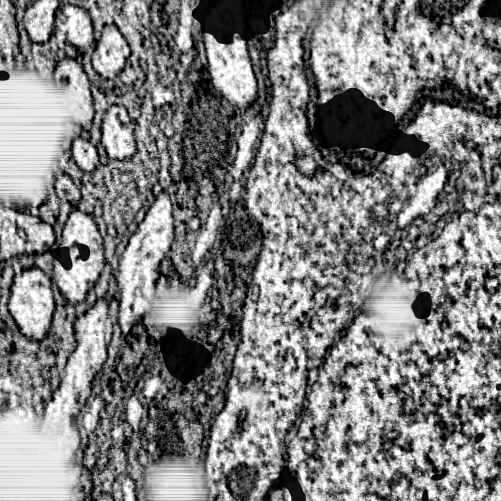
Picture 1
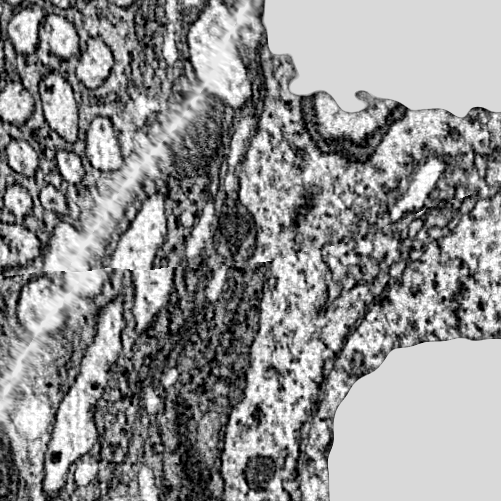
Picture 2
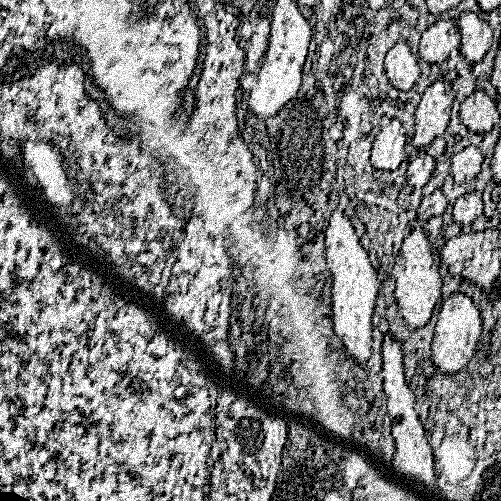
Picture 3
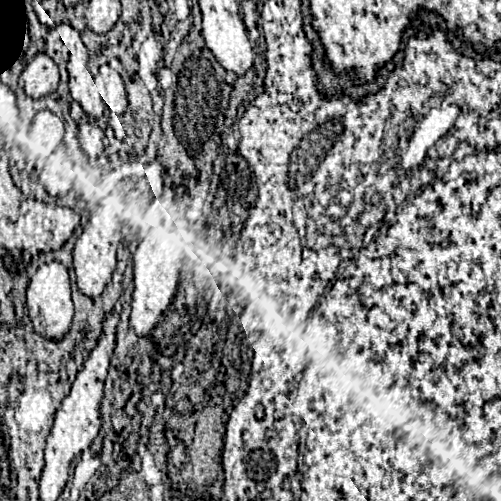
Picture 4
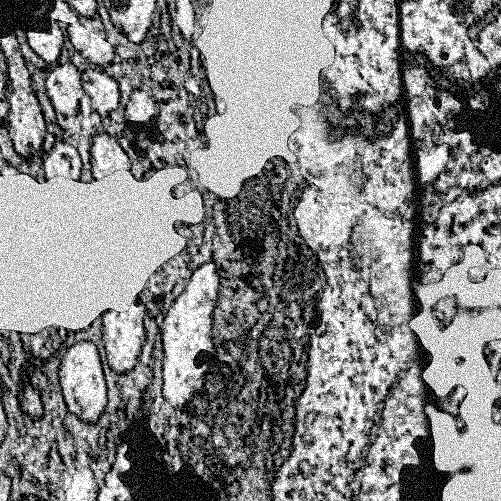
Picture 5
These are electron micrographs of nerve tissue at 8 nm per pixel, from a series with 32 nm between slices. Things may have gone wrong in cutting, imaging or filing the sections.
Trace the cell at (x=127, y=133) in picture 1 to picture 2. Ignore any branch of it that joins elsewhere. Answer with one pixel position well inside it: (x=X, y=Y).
(x=103, y=150)

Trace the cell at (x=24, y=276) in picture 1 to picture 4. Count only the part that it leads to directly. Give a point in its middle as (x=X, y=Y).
(x=49, y=292)

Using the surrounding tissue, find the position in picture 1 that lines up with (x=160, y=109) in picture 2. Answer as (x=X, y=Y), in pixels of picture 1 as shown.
(x=175, y=100)

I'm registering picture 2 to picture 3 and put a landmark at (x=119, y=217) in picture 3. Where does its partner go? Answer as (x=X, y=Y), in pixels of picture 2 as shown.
(x=355, y=223)

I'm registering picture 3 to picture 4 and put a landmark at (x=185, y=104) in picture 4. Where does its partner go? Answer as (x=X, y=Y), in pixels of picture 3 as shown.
(x=312, y=155)

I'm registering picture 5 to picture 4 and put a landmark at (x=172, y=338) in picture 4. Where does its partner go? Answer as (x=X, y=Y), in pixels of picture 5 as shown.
(x=208, y=404)

